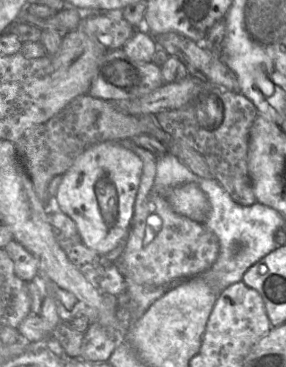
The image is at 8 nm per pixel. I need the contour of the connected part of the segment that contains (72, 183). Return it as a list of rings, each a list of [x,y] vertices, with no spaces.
[[[104,141],[84,150],[62,176],[56,192],[55,207],[75,222],[83,244],[101,257],[128,236],[142,169],[143,162],[140,157],[125,148],[120,141]]]

